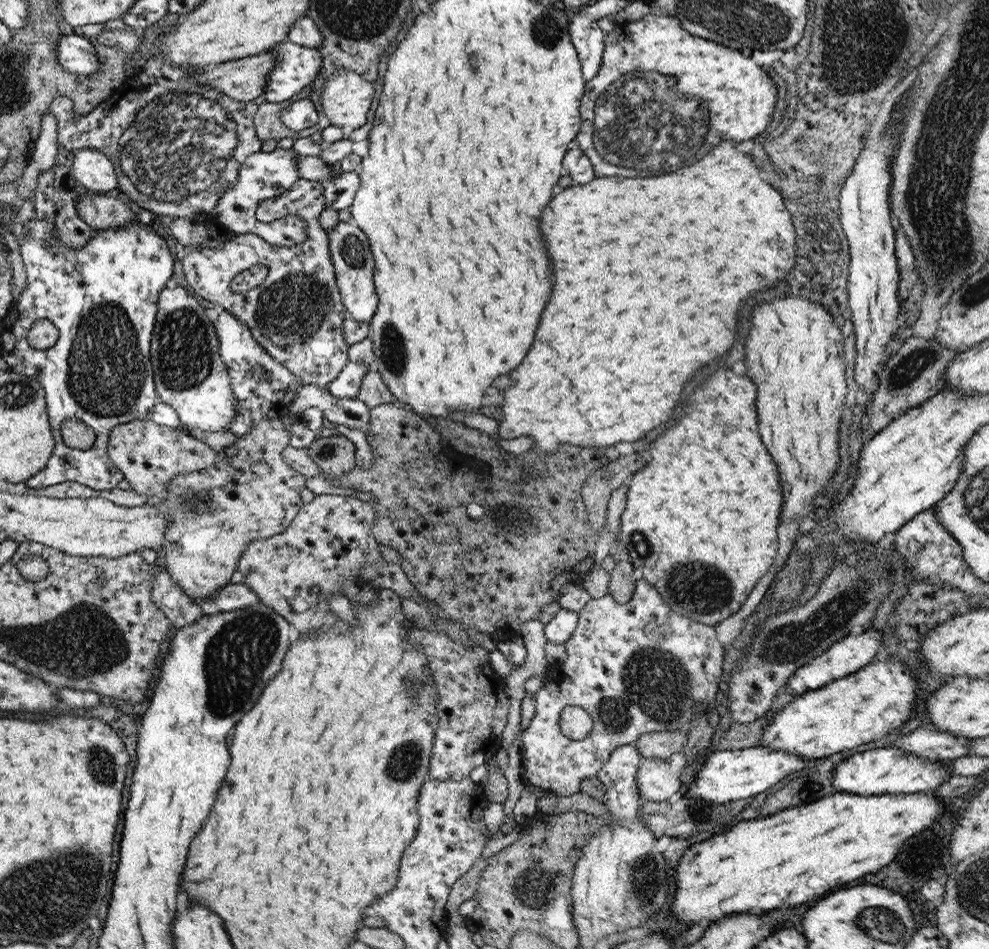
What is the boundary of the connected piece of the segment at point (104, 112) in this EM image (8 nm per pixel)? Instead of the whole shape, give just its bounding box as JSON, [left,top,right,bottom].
[58,54,262,217]

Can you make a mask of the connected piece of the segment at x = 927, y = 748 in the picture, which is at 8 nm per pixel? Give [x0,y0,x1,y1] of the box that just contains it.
[893,726,972,762]

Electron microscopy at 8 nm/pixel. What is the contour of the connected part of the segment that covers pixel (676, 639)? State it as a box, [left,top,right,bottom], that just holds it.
[522,577,725,797]

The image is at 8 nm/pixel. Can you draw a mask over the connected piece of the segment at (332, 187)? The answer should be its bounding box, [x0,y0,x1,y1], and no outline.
[324,166,360,211]

